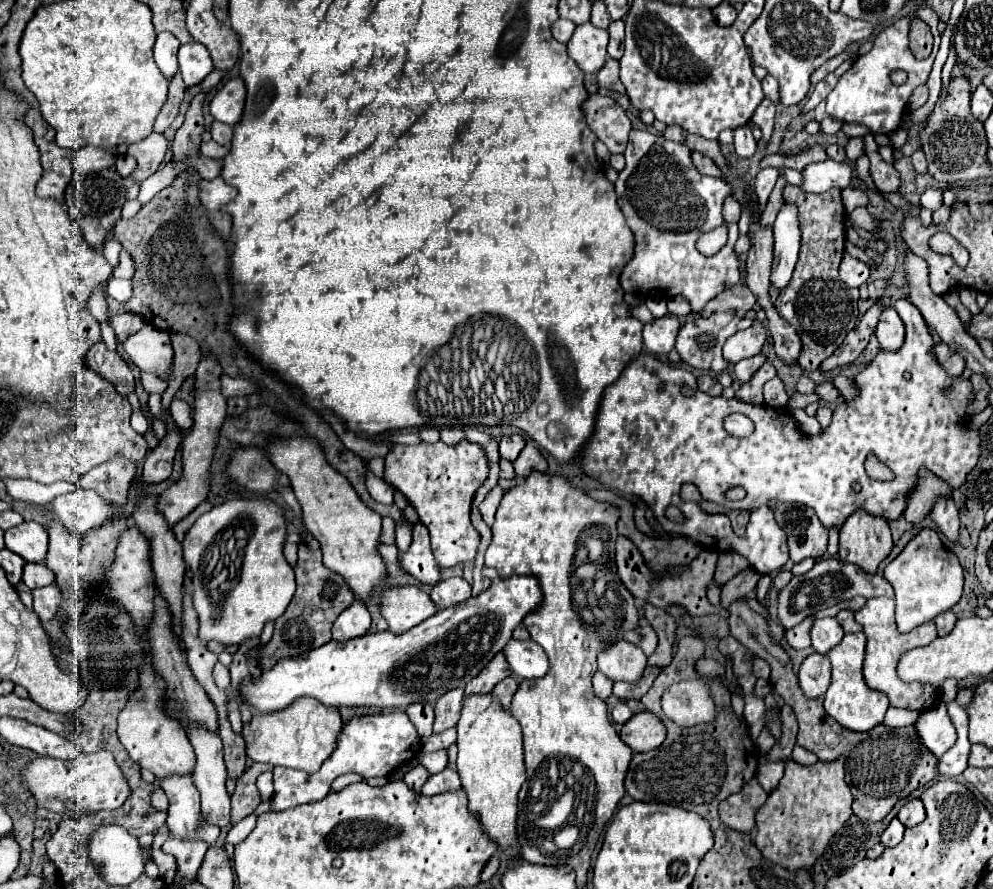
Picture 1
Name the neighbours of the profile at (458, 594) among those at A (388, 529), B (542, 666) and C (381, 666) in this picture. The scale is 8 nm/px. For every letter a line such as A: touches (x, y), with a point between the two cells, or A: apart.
A: apart
B: apart
C: touches (455, 604)

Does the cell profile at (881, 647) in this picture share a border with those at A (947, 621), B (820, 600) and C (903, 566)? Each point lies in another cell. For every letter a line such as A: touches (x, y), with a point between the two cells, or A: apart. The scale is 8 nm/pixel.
A: touches (935, 628)
B: touches (881, 596)
C: touches (895, 620)

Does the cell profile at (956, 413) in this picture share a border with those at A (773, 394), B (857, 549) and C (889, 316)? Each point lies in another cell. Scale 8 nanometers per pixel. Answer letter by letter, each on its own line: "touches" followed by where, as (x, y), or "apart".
A: touches (774, 406)
B: touches (867, 513)
C: touches (904, 330)

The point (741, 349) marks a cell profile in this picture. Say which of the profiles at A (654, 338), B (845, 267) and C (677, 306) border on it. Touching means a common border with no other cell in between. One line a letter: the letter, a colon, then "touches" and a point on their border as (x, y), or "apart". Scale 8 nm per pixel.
A: apart
B: apart
C: apart

